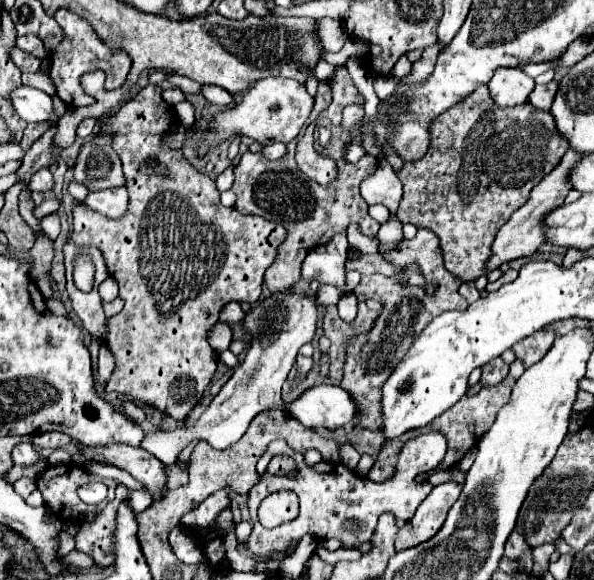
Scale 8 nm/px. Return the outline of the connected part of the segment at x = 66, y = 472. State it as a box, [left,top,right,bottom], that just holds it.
[38,462,116,520]

